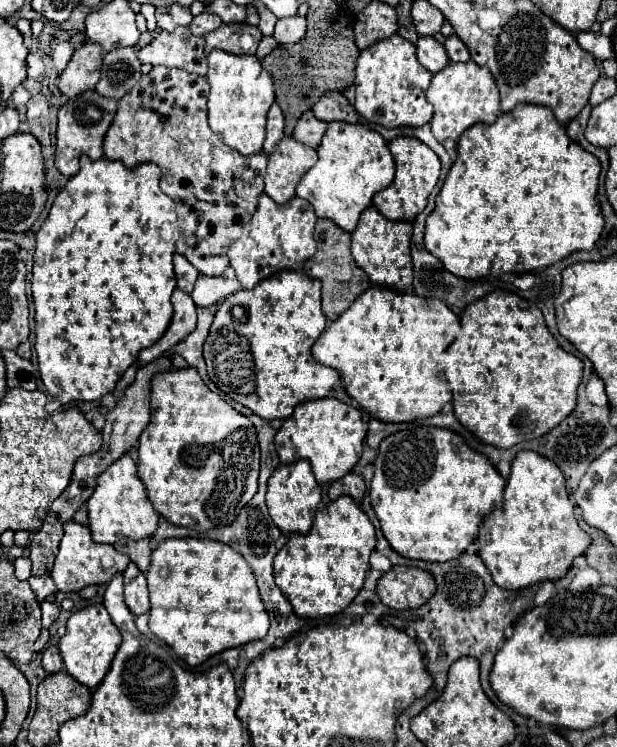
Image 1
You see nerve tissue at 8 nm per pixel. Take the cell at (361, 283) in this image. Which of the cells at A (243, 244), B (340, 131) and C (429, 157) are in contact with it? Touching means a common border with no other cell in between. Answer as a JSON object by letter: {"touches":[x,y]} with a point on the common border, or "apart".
{"A":{"touches":[316,244]},"B":{"touches":[335,223]},"C":"apart"}

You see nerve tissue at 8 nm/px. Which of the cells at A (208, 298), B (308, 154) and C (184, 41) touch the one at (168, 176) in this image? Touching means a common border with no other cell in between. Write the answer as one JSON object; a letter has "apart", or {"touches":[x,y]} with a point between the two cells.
{"A":{"touches":[214,275]},"B":{"touches":[264,174]},"C":{"touches":[180,69]}}

